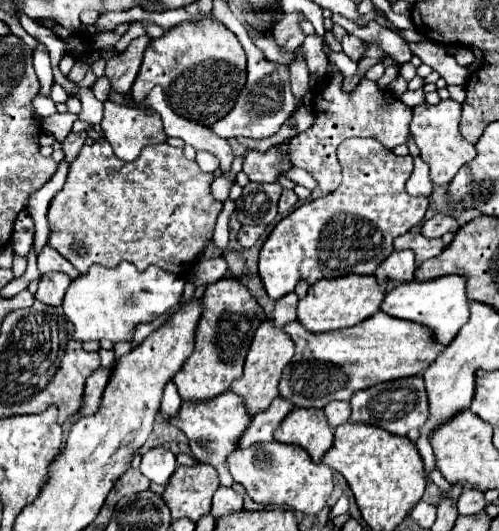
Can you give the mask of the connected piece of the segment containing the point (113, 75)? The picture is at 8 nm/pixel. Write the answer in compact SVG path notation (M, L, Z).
M140 36L136 40L130 42L130 46L116 58L108 60L106 64L106 78L110 80L112 88L120 94L128 94L138 72L140 72L140 64L142 64L142 54L144 48L148 46L152 38L150 36Z

